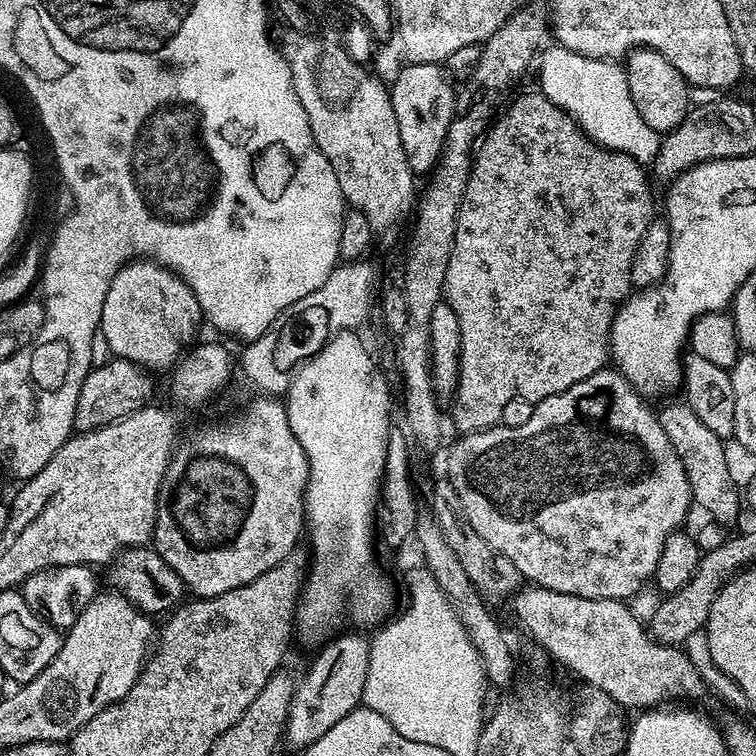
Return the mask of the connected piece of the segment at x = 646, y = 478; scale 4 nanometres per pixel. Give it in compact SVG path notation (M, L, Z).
M605 366L590 374L590 378L570 386L570 390L535 401L530 419L522 422L522 426L500 424L494 428L483 428L481 432L465 432L449 450L446 479L452 483L454 490L458 490L458 502L462 502L464 517L470 526L474 526L474 530L478 530L478 534L482 534L482 538L486 538L488 545L498 550L498 554L510 558L514 566L518 566L521 577L529 585L582 598L628 602L647 580L649 583L655 577L658 558L662 558L662 546L666 546L666 538L670 538L672 532L683 525L680 523L687 518L688 507L693 507L694 501L682 458L674 454L674 446L670 446L670 438L666 438L666 430L662 430L659 415L655 411L651 412L644 404L647 404L645 397L632 387L632 383L619 370Z

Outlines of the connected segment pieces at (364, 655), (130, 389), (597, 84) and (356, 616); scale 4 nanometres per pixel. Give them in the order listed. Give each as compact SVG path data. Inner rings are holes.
M367 635L338 636L329 639L319 649L321 652L317 654L316 661L309 666L308 673L301 680L295 681L296 689L290 702L290 712L286 718L283 738L283 743L287 747L289 744L293 750L308 748L314 742L318 742L318 738L322 738L322 734L326 734L326 730L330 730L330 726L335 726L342 718L346 718L346 714L361 707L366 690L366 670L370 666L370 640Z
M114 358L110 363L95 365L88 372L79 391L78 407L75 410L75 429L81 432L94 432L104 425L114 424L124 417L147 407L154 394L153 376L138 364Z
M548 46L539 53L538 68L539 64L539 91L550 98L554 106L573 116L576 125L594 143L612 152L625 152L642 165L653 163L659 152L661 135L651 130L643 121L642 114L638 113L634 98L630 95L626 74L617 61L586 58L582 54L574 54L574 50Z
M352 330L335 333L317 356L316 353L309 355L289 379L283 401L290 430L294 430L294 438L298 438L298 446L302 446L308 459L304 519L306 540L312 543L312 548L304 587L300 589L300 603L296 605L294 625L299 639L301 636L308 644L319 645L327 641L333 635L332 628L343 622L347 612L354 623L368 629L383 624L394 612L392 584L380 573L376 565L376 548L372 545L372 539L375 541L378 536L380 486L384 483L388 434L393 427L392 396L384 381L385 373L356 335Z

